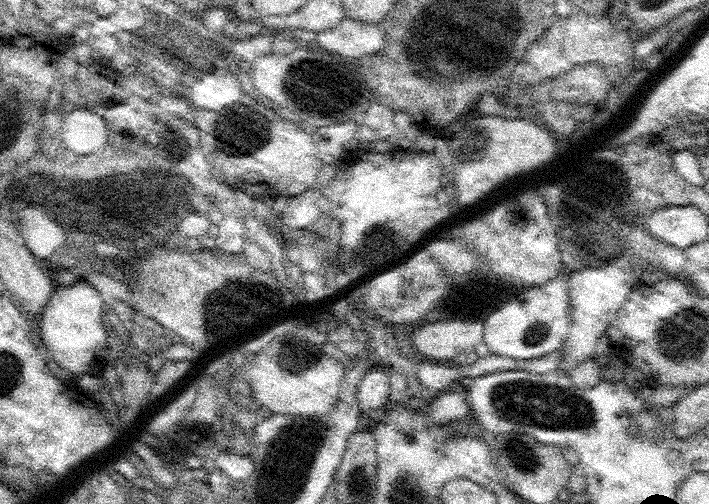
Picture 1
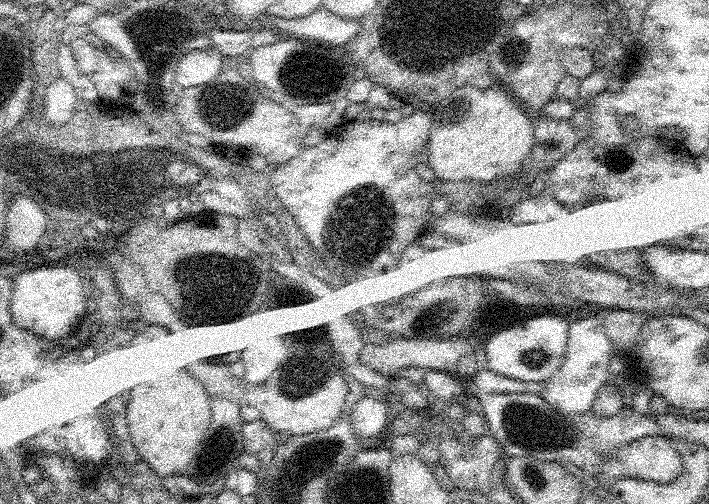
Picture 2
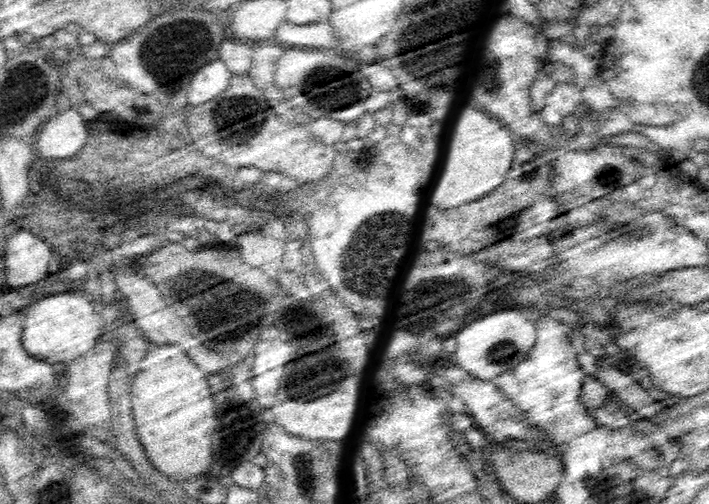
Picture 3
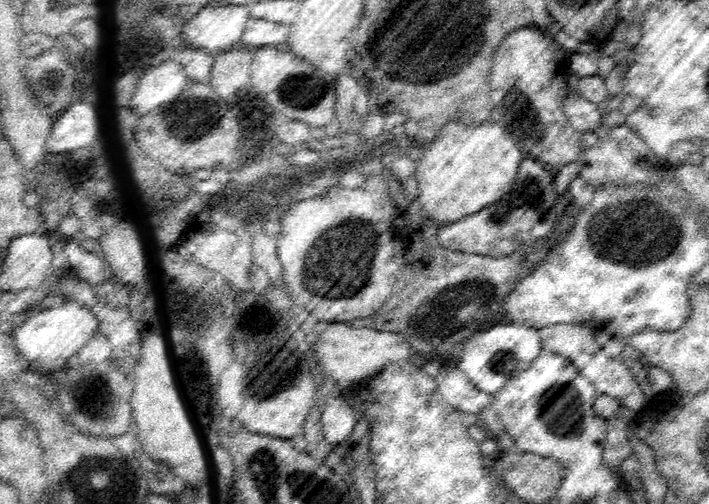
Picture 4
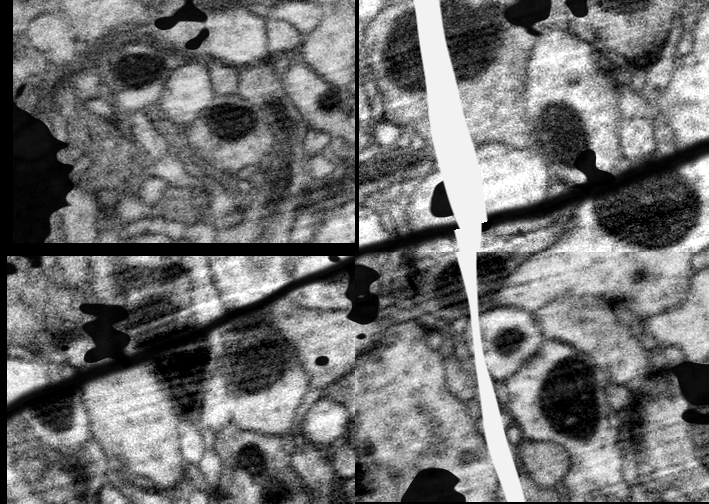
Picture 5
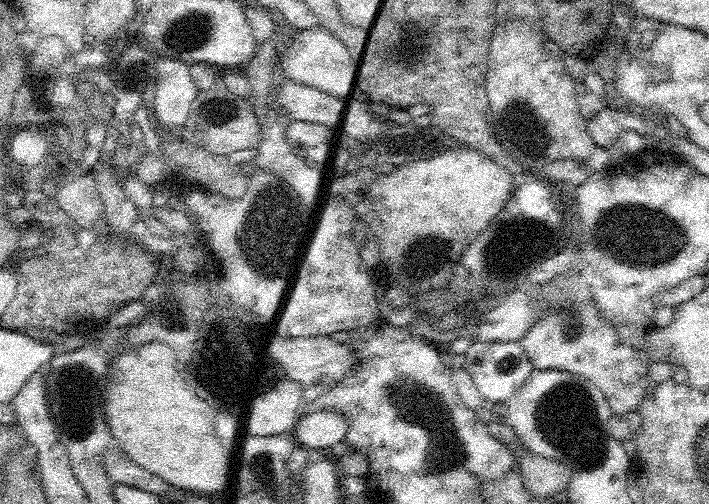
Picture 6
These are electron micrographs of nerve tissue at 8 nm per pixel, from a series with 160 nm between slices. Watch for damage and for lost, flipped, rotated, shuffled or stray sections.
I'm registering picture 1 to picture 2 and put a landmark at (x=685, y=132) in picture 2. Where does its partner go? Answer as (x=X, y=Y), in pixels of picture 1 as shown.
(x=674, y=127)

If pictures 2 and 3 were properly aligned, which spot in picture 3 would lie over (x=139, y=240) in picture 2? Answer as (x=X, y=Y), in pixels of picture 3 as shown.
(x=161, y=261)

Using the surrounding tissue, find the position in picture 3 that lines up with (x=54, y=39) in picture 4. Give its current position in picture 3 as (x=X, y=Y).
(x=32, y=45)

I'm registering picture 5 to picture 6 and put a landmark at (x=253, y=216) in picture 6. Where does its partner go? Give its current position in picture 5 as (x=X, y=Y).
(x=253, y=224)

